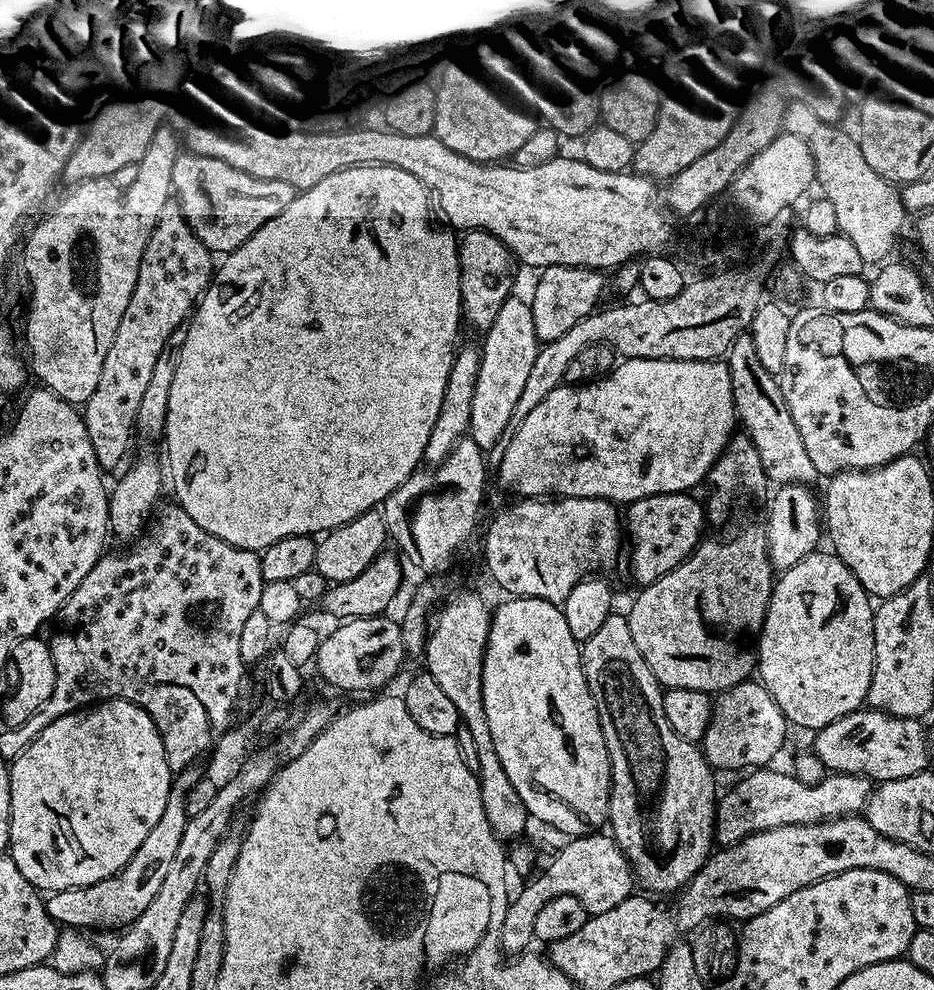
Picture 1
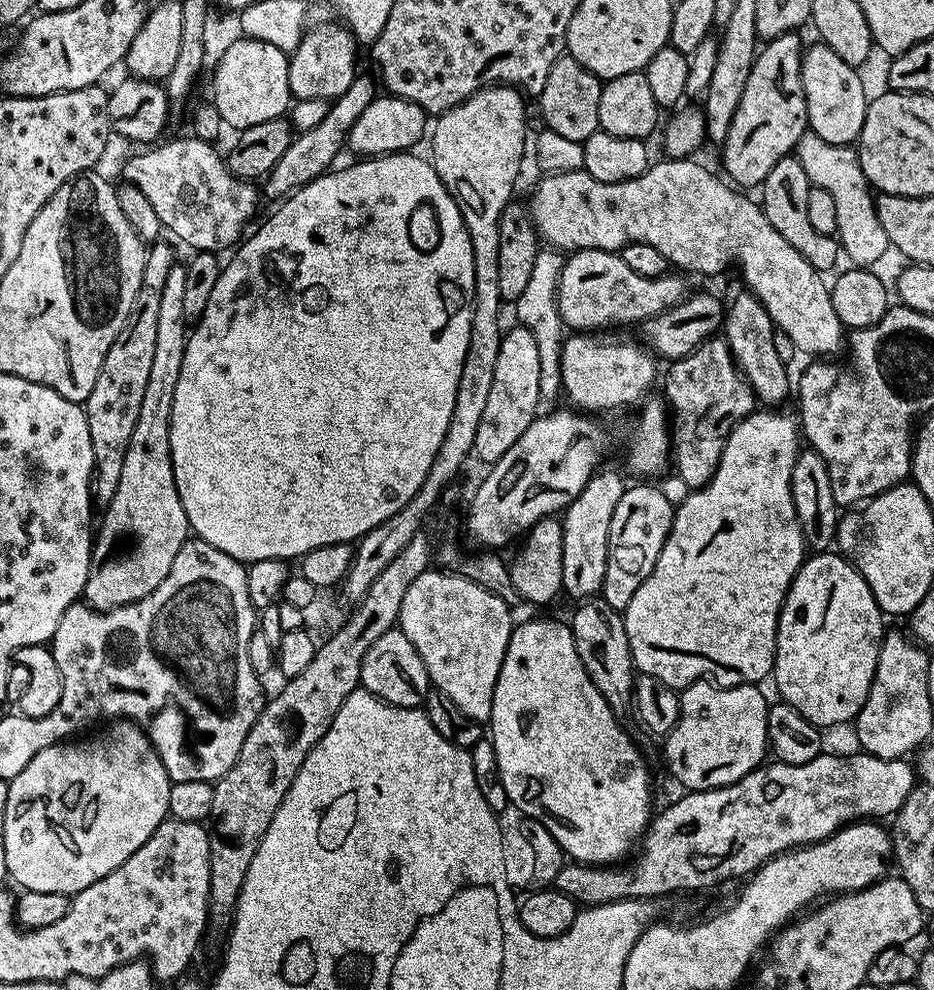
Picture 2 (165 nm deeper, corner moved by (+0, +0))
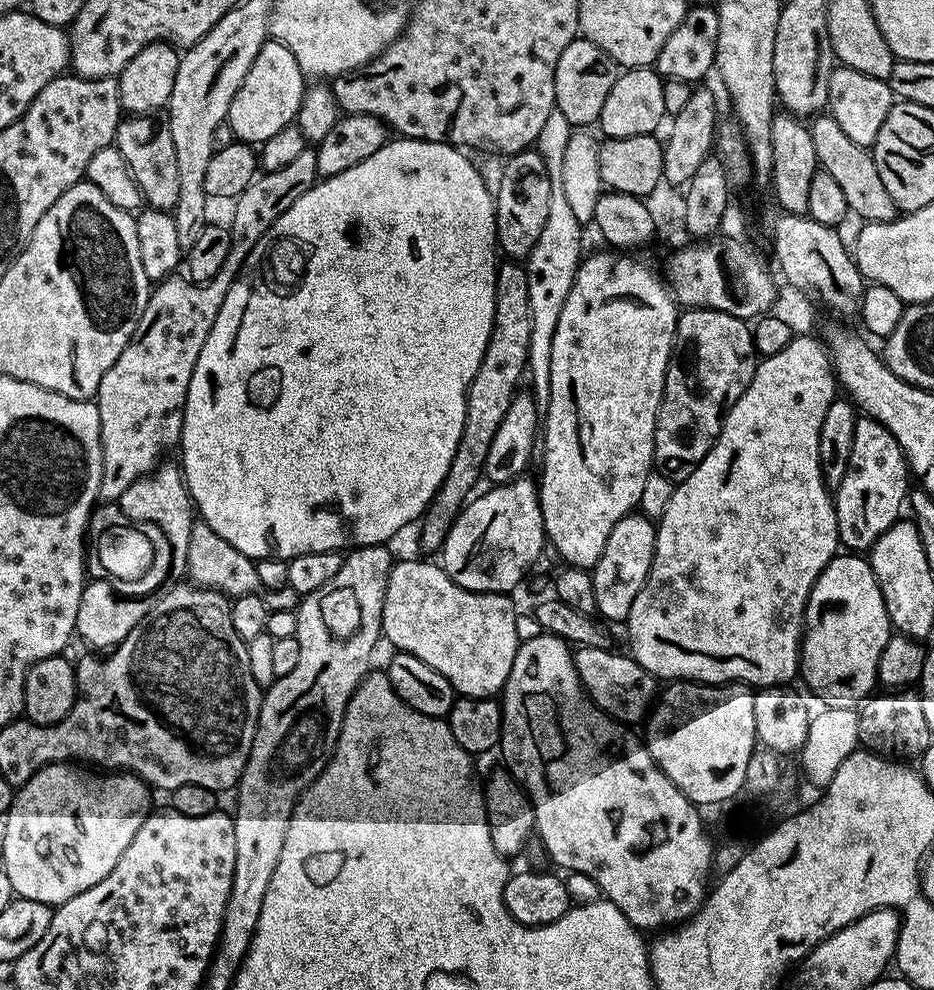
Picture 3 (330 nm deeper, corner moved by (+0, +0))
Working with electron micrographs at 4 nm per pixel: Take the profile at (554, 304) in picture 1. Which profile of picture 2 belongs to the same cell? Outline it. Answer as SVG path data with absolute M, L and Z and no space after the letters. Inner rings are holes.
M581 248L579 252L571 253L565 259L562 266L562 274L558 278L558 314L562 318L565 329L568 330L598 330L594 328L604 328L607 324L632 324L651 320L653 316L662 314L670 310L676 304L684 301L684 297L689 295L690 287L683 280L685 277L665 274L646 278L636 271L630 270L621 256L615 252L606 250L594 250L593 248Z

